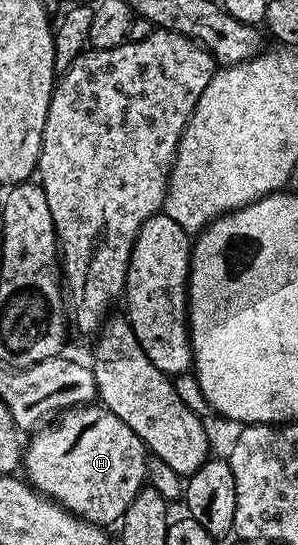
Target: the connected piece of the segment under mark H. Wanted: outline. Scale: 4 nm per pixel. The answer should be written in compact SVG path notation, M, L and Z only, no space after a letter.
M102 406L67 408L56 420L57 424L42 423L28 437L23 457L28 483L88 524L116 525L135 494L146 487L149 456L144 442Z

